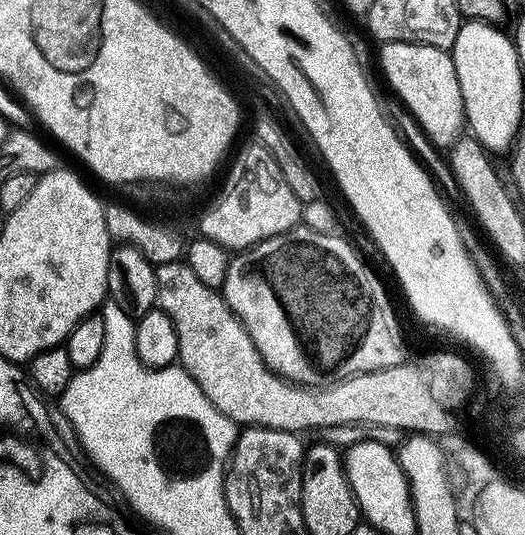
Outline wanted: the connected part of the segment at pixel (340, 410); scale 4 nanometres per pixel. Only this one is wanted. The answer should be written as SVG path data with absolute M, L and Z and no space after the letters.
M188 261L157 267L157 283L157 306L171 318L178 333L180 365L192 376L195 384L203 388L203 396L207 396L207 400L211 400L211 404L219 408L223 416L236 422L238 427L265 426L269 430L282 430L301 436L304 430L317 432L322 427L333 425L358 422L389 425L389 414L385 414L385 398L389 398L389 390L385 390L385 386L389 386L389 382L397 382L397 374L388 374L386 370L374 374L357 374L353 378L334 381L324 388L310 388L288 382L267 365L259 348L255 348L255 340L251 340L244 324L233 315L224 297L218 291L207 288L207 284L203 284L203 280L191 272Z

